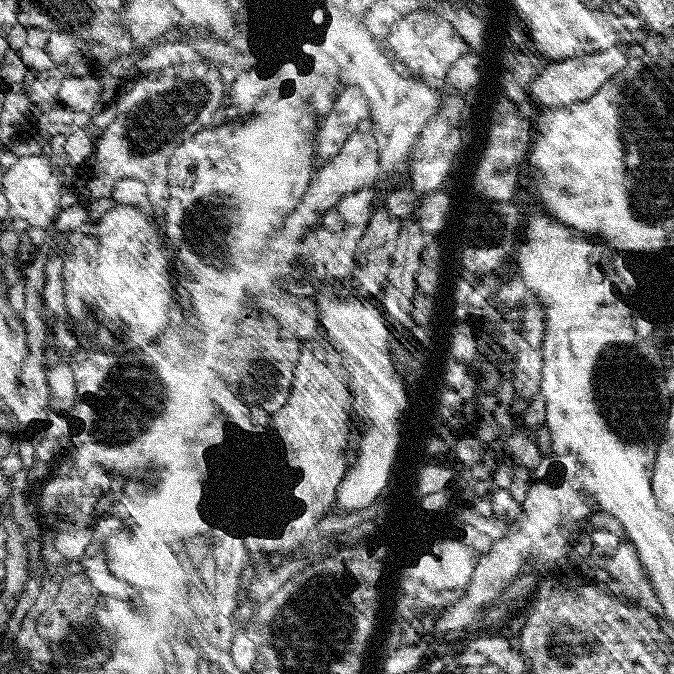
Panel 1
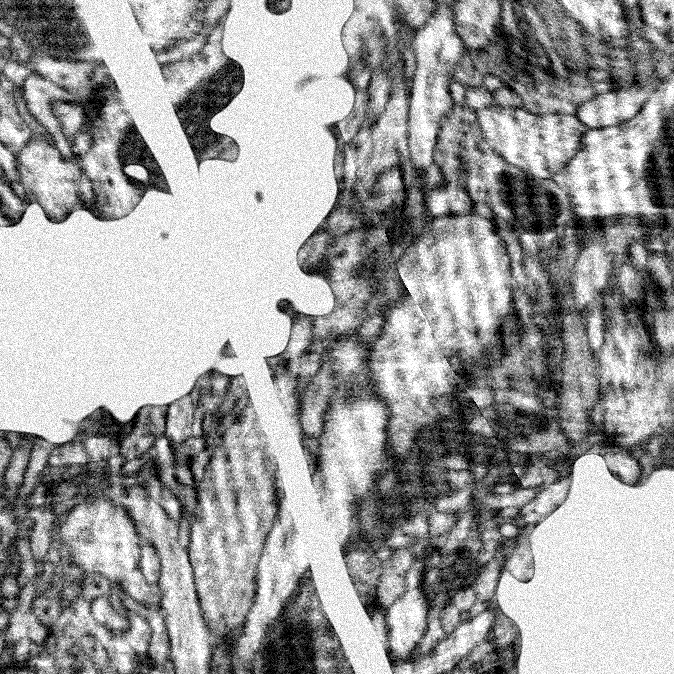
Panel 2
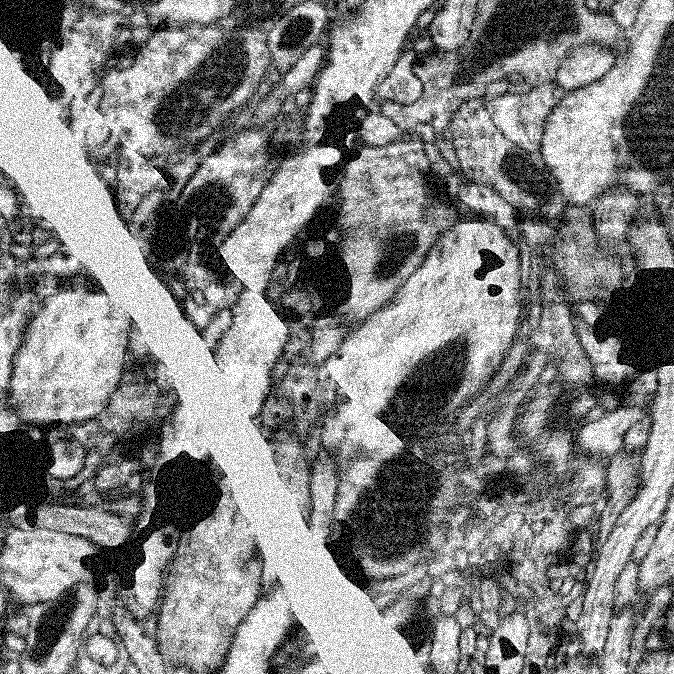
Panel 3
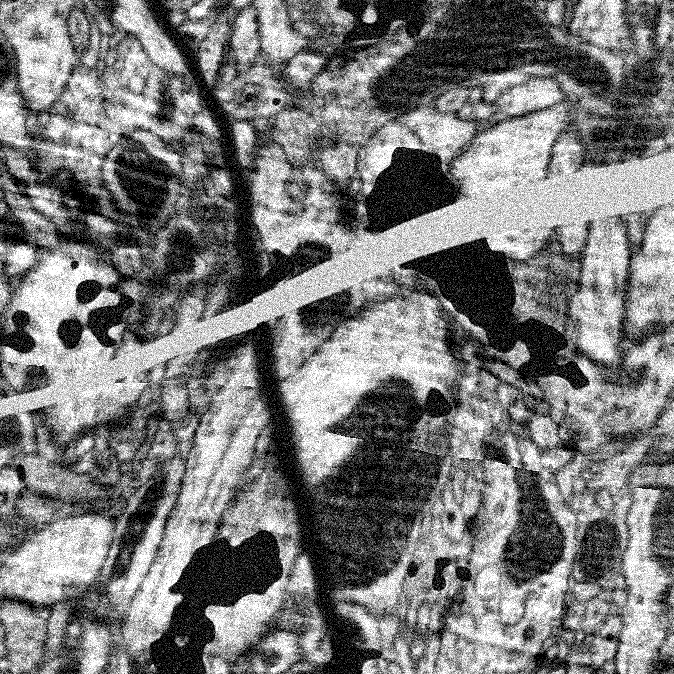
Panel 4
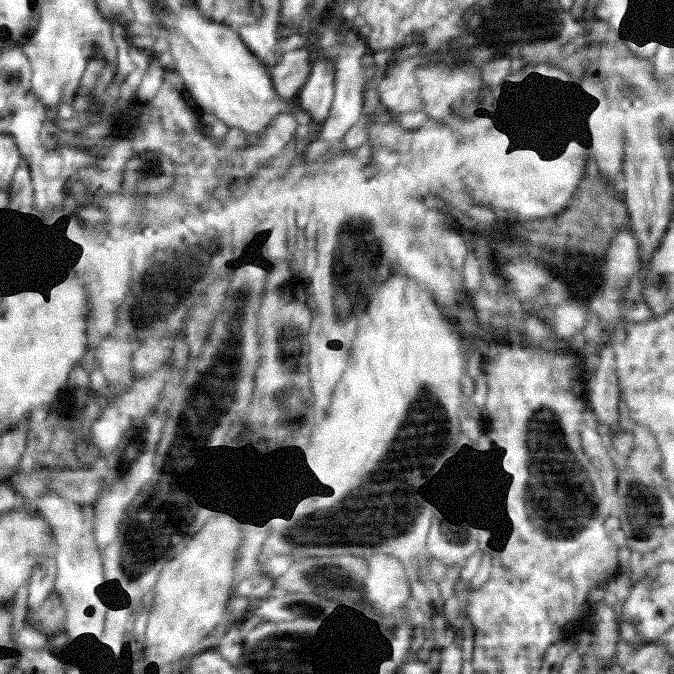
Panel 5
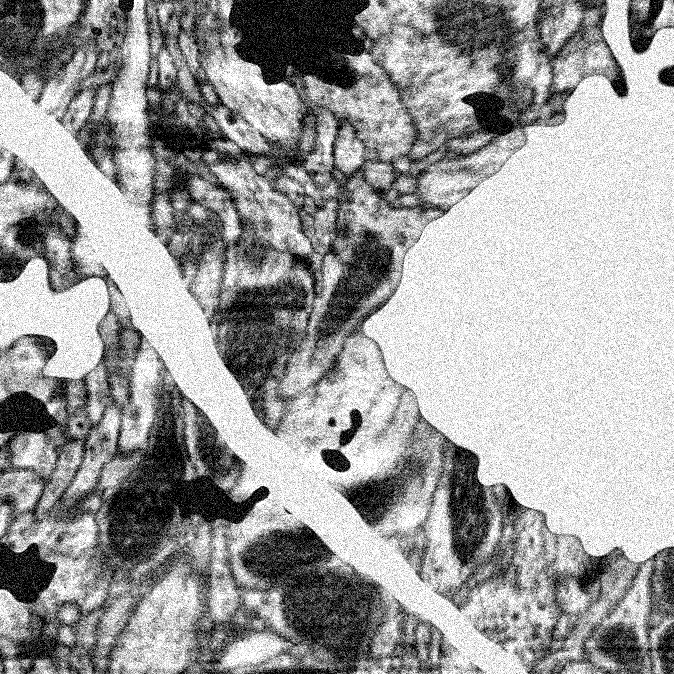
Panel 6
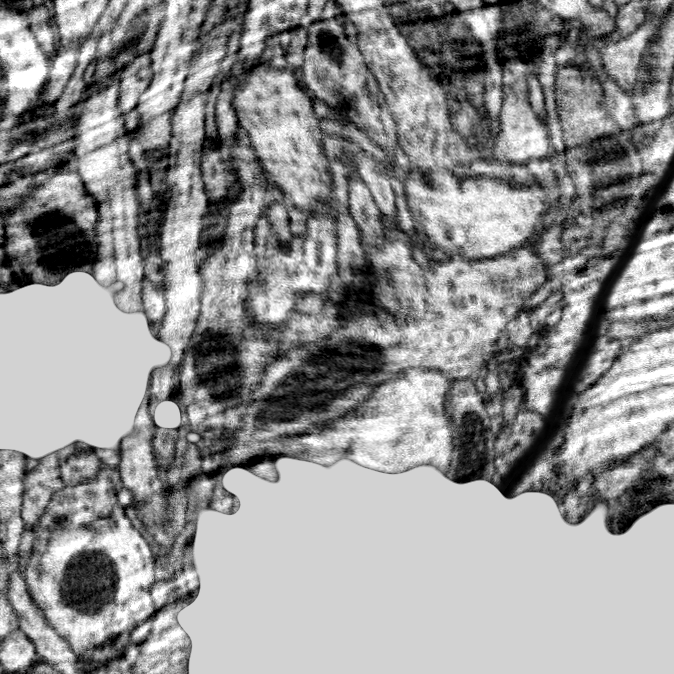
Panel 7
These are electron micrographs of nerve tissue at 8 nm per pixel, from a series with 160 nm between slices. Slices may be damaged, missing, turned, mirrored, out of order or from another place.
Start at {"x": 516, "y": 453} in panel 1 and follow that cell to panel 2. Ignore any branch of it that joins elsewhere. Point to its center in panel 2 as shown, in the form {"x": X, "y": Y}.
{"x": 581, "y": 374}

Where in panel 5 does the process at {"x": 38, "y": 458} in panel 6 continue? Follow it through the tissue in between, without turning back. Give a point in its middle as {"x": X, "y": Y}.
{"x": 80, "y": 579}

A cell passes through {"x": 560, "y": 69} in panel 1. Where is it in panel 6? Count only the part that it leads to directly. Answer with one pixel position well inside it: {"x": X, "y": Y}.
{"x": 584, "y": 61}

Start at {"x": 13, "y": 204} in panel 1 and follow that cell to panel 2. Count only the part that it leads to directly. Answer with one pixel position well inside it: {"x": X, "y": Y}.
{"x": 50, "y": 179}

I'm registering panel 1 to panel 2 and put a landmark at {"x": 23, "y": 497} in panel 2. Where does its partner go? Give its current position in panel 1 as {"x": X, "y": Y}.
{"x": 31, "y": 513}

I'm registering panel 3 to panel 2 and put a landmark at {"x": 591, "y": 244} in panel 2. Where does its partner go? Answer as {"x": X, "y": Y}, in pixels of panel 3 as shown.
{"x": 593, "y": 247}

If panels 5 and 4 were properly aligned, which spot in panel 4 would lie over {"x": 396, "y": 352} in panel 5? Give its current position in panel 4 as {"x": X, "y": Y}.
{"x": 364, "y": 366}

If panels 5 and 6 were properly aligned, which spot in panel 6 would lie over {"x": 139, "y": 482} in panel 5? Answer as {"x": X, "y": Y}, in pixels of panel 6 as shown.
{"x": 130, "y": 472}

